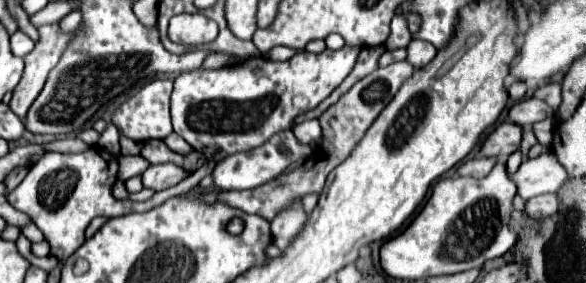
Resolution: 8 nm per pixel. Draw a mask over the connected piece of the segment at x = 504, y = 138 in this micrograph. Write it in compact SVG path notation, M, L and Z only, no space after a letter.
M500 123L484 141L482 155L486 157L508 157L518 151L524 129L516 123Z

